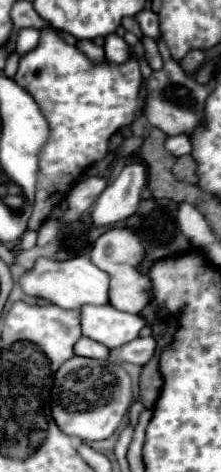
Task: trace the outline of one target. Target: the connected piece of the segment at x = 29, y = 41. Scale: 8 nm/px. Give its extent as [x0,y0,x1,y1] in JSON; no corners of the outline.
[17,28,39,52]

